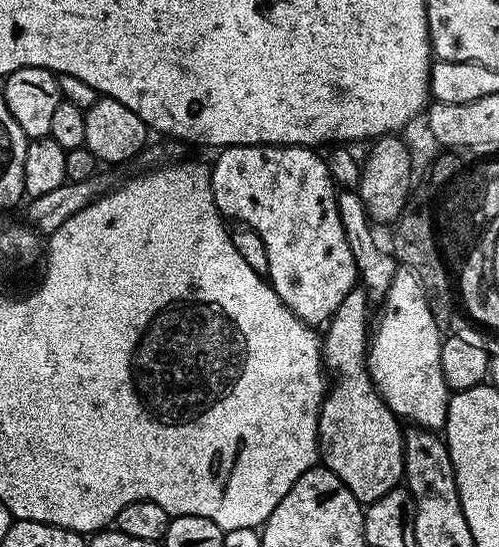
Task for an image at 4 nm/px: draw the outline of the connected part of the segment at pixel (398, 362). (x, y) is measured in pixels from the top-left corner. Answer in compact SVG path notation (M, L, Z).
M407 266L398 267L395 278L387 290L385 300L380 304L375 323L369 337L369 376L377 392L385 399L385 404L394 416L410 425L430 430L444 429L451 390L443 378L443 366L439 366L439 350L443 339L442 329L435 326L435 318L431 318L431 310L425 305L423 290L417 287L415 274Z

